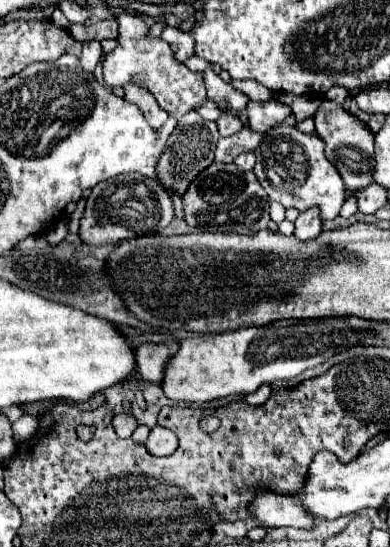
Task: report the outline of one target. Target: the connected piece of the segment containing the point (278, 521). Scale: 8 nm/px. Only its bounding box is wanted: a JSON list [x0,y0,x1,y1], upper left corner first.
[250,493,314,529]

